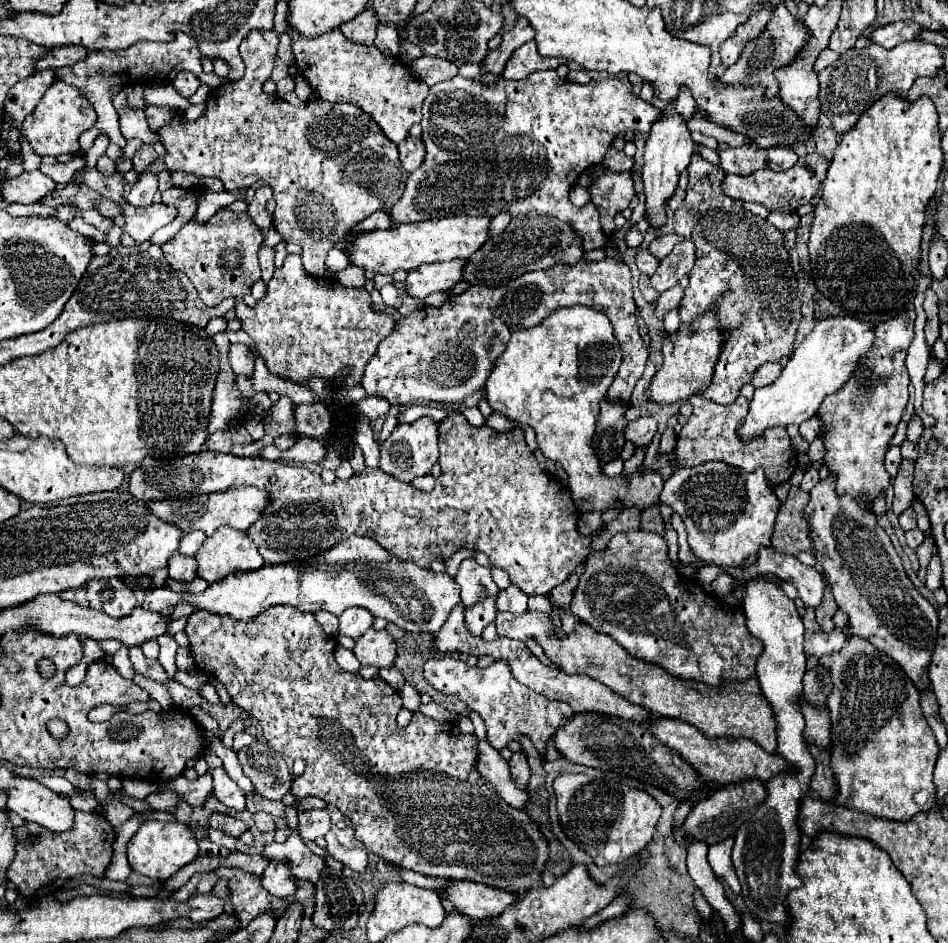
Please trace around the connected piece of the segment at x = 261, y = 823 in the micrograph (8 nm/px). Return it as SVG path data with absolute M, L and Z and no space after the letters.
M256 811L256 813L252 815L252 819L254 819L254 825L256 825L256 829L258 829L258 831L262 831L262 833L266 833L266 831L274 831L274 829L276 829L276 825L274 825L274 819L272 819L272 815L270 815L270 813Z

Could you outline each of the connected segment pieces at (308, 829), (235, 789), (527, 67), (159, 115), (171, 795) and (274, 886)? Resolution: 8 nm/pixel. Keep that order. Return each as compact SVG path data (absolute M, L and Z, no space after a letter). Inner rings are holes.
M326 809L302 811L298 815L298 833L308 841L324 837L328 829L330 829L330 813Z
M224 767L214 769L214 795L234 811L246 809L246 799L242 795L240 787L226 775Z
M528 41L522 47L518 47L512 57L506 63L506 79L510 81L522 81L530 73L544 71L544 69L556 69L558 65L566 63L564 59L552 59L552 57L542 57L536 51L536 43Z
M146 107L146 119L148 119L148 125L152 131L158 131L162 125L170 123L172 119L172 111L170 107Z
M164 789L164 791L150 793L144 801L146 801L152 809L162 809L162 811L168 811L168 809L172 809L174 805L178 805L178 803L182 801L182 797L180 797L178 793L174 793L174 791Z
M270 861L268 869L262 875L262 883L276 897L288 897L296 889L292 881L292 873L284 861Z

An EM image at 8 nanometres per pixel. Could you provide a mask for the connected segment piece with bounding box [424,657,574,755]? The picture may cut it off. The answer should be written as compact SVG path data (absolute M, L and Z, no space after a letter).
M432 657L424 665L424 677L438 691L442 691L446 695L448 695L448 691L452 691L454 697L464 701L472 711L476 711L484 719L486 731L488 731L488 741L494 749L502 749L508 745L508 741L516 741L520 735L528 735L532 739L532 743L536 745L536 749L544 755L546 741L574 713L570 709L570 705L566 705L564 701L550 701L548 697L542 697L542 695L534 693L532 689L520 685L512 677L512 673L504 661L496 661L490 667L480 669L478 665L470 667L460 659Z

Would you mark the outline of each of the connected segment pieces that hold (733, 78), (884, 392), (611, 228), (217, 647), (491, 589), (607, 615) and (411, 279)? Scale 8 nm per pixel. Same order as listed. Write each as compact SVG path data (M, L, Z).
M778 5L772 13L772 19L768 21L766 29L760 33L760 37L746 43L738 63L728 67L720 81L724 85L740 85L740 87L764 87L766 97L774 97L778 93L778 81L774 81L774 69L780 69L782 65L790 65L798 53L802 53L802 45L810 41L810 31L806 31L806 25L800 19L794 19L794 15L786 9L786 5Z
M908 305L908 311L876 325L876 339L870 353L858 361L858 367L846 385L828 395L818 409L818 419L822 421L820 439L826 447L822 465L836 477L838 495L850 495L854 501L866 503L868 509L892 483L892 477L884 467L884 455L908 403L910 381L904 359L914 337L914 322L915 308Z
M608 169L590 187L590 195L592 195L592 203L600 213L600 223L604 233L606 235L614 233L616 231L614 215L622 213L636 195L632 173L612 173Z
M274 605L268 611L264 611L262 615L254 617L252 621L236 621L230 617L212 615L208 611L196 611L188 617L186 635L190 639L190 651L192 651L196 669L202 673L208 671L210 677L218 679L226 687L232 701L238 707L242 707L244 711L248 711L260 723L268 745L272 745L274 751L278 751L290 759L300 757L306 761L306 771L300 777L296 777L296 781L292 785L294 797L316 795L316 797L324 799L326 803L336 805L352 821L354 831L356 831L356 839L360 843L364 843L364 847L368 851L380 855L384 861L388 861L392 865L412 869L412 871L418 871L424 875L476 881L476 883L484 883L484 885L490 885L490 887L496 887L496 889L502 889L508 893L516 893L516 895L522 895L522 893L530 891L532 887L540 885L542 869L544 869L544 863L548 861L548 853L550 853L548 841L542 835L538 823L530 815L526 815L526 811L518 811L518 809L510 807L508 803L504 803L502 797L498 797L498 793L494 793L486 785L486 781L482 781L482 775L476 769L476 765L478 765L478 737L460 733L456 723L438 723L420 712L419 716L414 717L406 727L398 727L396 715L400 711L400 701L402 701L398 691L394 687L390 687L386 681L382 681L380 677L366 681L358 673L348 673L348 671L340 669L338 663L334 661L334 655L332 655L336 641L332 635L322 631L314 613L302 613L298 609L290 609L288 605Z
M476 559L462 561L454 579L462 587L464 607L476 605L478 601L484 601L484 597L496 597L500 591L498 585L492 581L490 569L478 565Z
M654 531L616 533L606 549L592 551L588 555L584 569L586 571L580 575L570 609L598 633L614 637L636 659L656 663L674 677L694 679L706 685L744 681L754 675L756 659L762 653L762 641L752 637L746 629L744 611L722 609L718 599L706 593L698 581L678 575L672 559L668 557L668 543L662 535Z
M454 259L434 265L420 265L418 269L412 269L406 279L406 291L412 297L424 299L430 293L446 291L454 283L462 279L462 261L466 259Z

